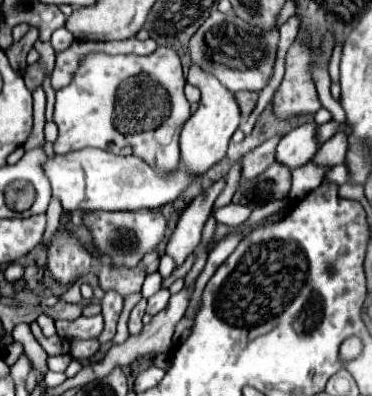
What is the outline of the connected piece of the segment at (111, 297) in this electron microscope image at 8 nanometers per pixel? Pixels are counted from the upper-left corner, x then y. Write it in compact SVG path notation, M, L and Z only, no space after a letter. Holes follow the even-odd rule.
M106 292L102 298L102 316L104 316L104 330L98 336L100 344L110 342L114 332L116 332L116 322L118 316L122 312L122 296L118 296L118 292ZM110 336L110 338L108 338Z

